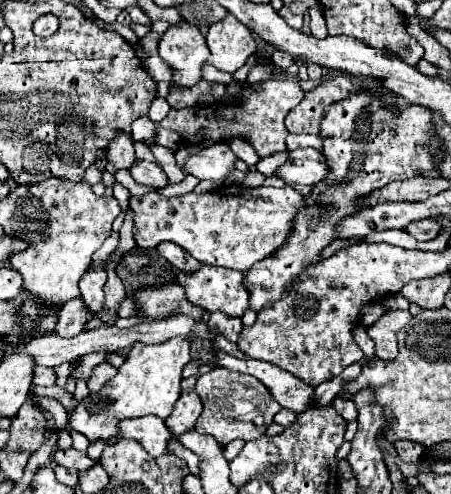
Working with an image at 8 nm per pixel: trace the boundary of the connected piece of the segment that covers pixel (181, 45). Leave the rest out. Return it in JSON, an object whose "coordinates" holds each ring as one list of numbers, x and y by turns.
{"coordinates":[[186,19,170,25,158,43,158,53,174,69,174,85,192,87,202,79,200,69,208,59,208,45,198,25]]}

